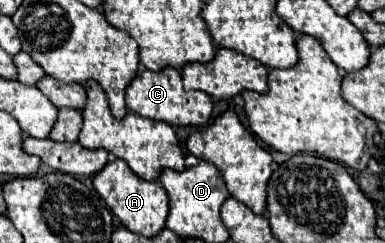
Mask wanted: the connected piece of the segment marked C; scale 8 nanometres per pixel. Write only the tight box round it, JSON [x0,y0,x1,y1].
[127,69,213,125]

